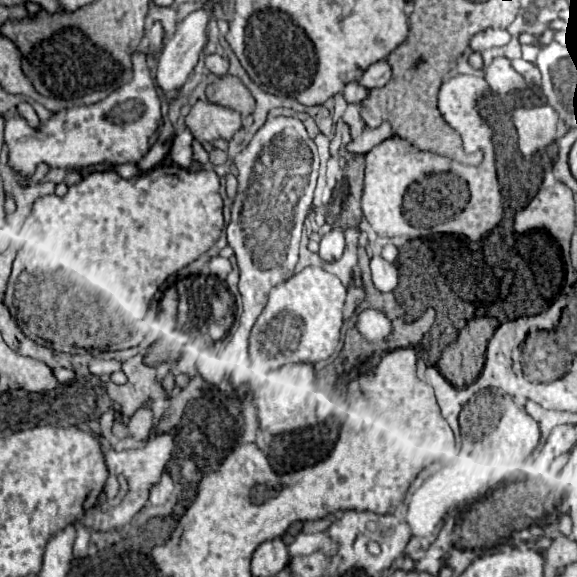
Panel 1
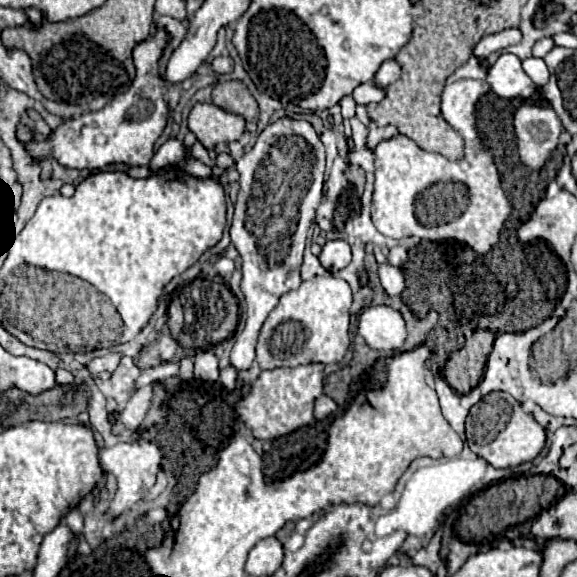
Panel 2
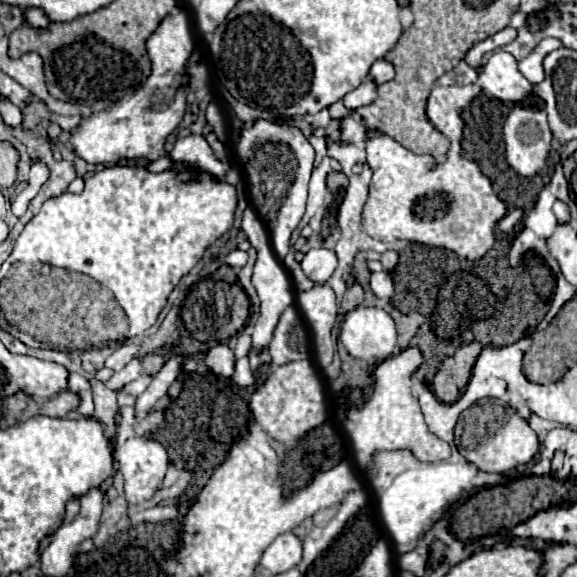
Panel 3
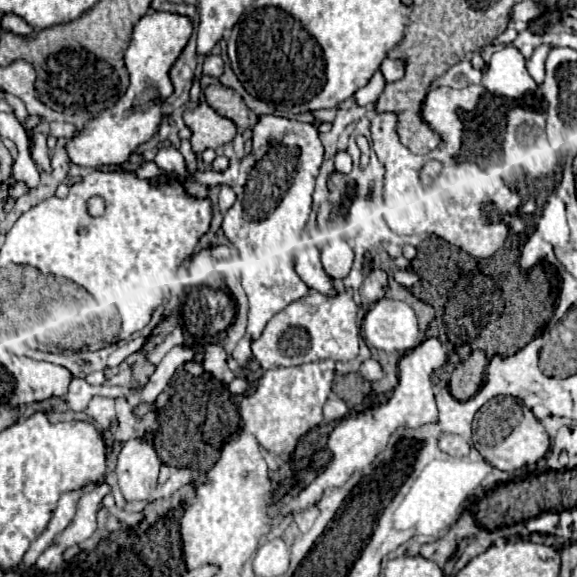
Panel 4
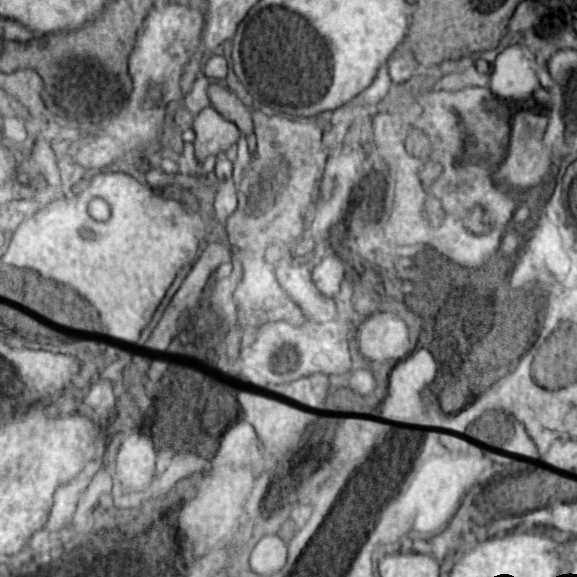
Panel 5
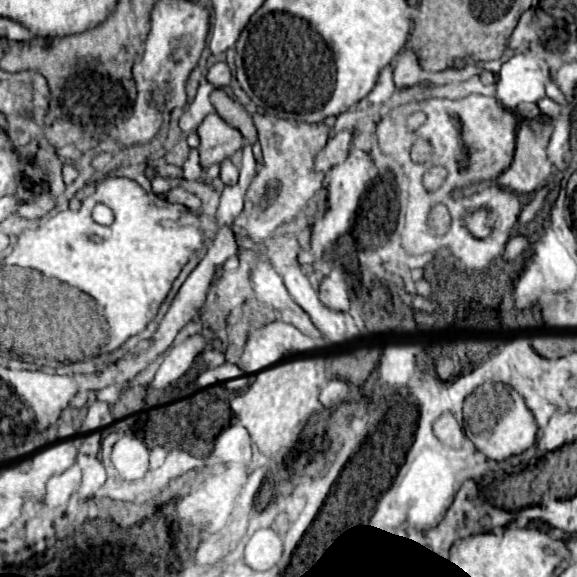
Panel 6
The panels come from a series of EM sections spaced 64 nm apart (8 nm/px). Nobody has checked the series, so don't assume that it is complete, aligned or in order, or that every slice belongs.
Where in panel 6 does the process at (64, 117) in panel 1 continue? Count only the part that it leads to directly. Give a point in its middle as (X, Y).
(179, 29)

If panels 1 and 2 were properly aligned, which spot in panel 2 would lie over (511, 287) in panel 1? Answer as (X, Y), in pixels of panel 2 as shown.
(517, 290)

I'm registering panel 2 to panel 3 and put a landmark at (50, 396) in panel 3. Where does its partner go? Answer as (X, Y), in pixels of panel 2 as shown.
(43, 398)

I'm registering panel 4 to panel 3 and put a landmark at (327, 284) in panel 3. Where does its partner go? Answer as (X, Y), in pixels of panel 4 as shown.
(347, 277)

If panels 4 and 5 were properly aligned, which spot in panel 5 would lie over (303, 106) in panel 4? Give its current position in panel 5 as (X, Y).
(307, 108)

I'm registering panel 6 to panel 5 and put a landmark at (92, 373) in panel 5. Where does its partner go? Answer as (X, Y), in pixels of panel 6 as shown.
(89, 395)

